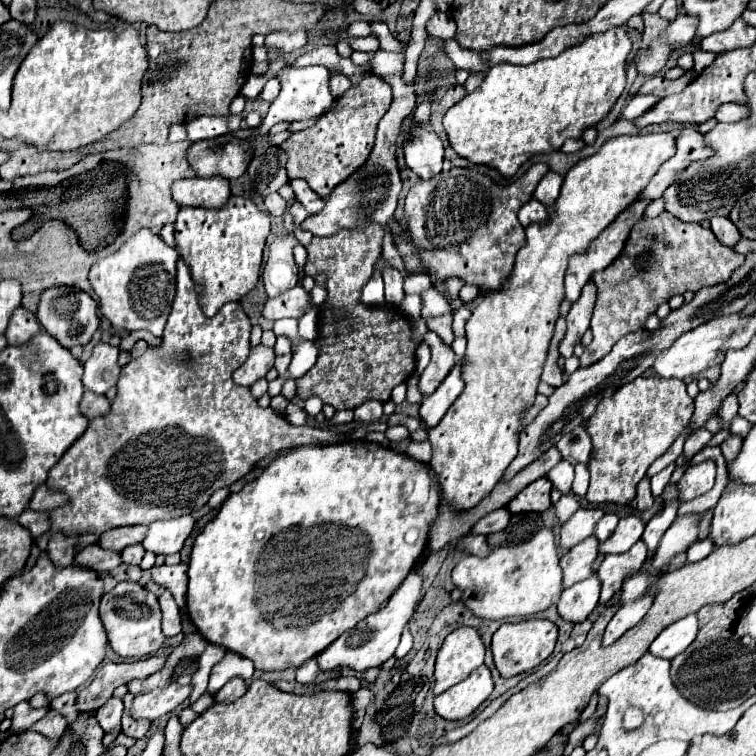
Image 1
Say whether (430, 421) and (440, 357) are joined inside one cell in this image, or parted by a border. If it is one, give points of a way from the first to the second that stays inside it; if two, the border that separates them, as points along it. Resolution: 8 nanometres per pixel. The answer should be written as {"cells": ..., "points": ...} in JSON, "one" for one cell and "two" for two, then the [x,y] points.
{"cells":"two","points":[[424,396],[435,392],[435,389],[439,387],[443,379],[447,378],[449,371],[458,363],[458,360]]}

